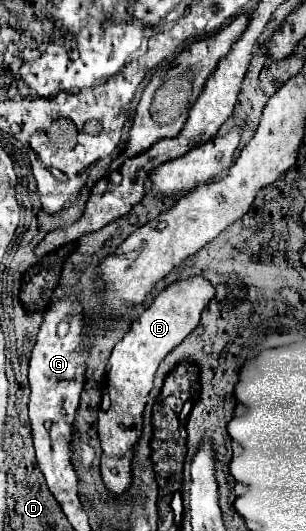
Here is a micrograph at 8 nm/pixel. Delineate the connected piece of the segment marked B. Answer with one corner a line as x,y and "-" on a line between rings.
191,277
189,281
177,281
169,285
153,303
133,321
129,333
115,345
107,363
107,393
111,405
107,411
99,411
99,441
101,441
101,479
109,493
121,495
131,485
131,461
135,443
143,429
143,409
147,395
153,389
153,377
163,357
175,349
197,325
205,305
213,299
215,289
203,277

